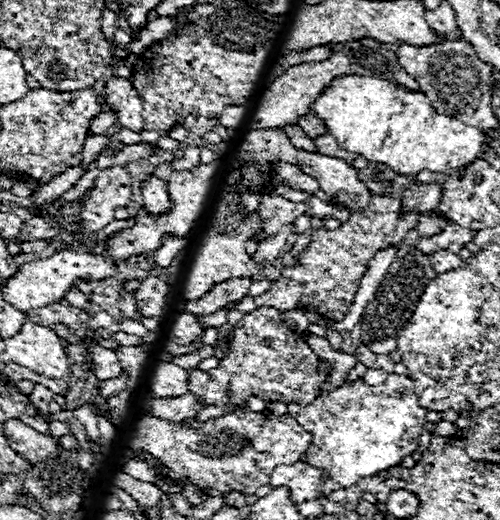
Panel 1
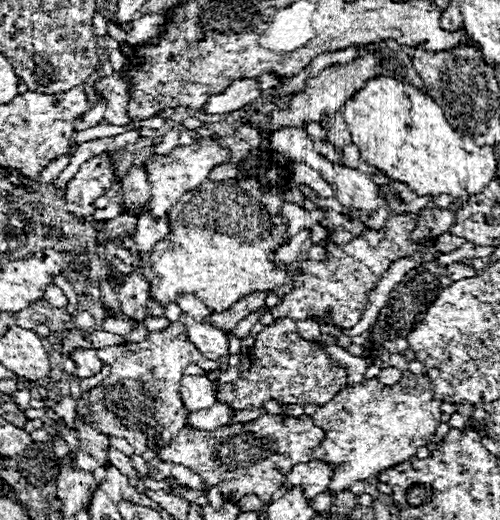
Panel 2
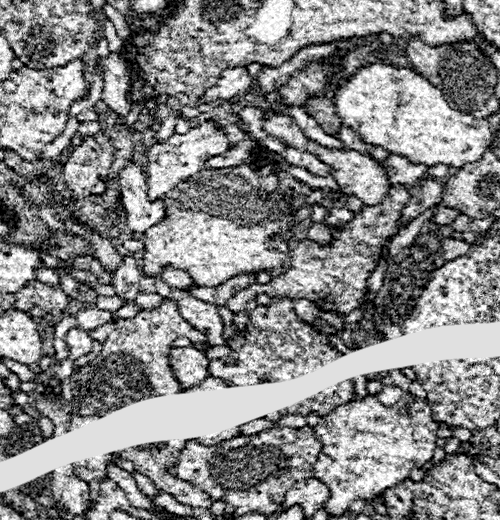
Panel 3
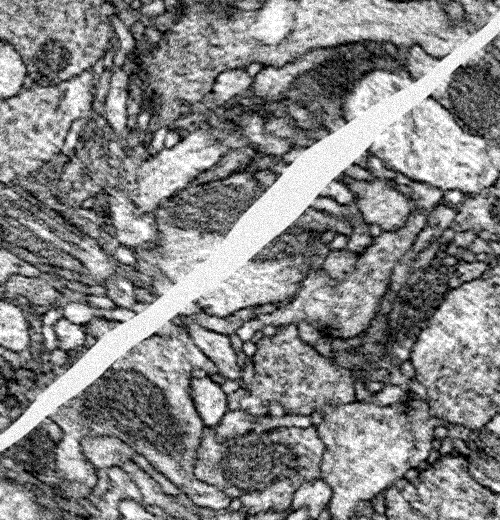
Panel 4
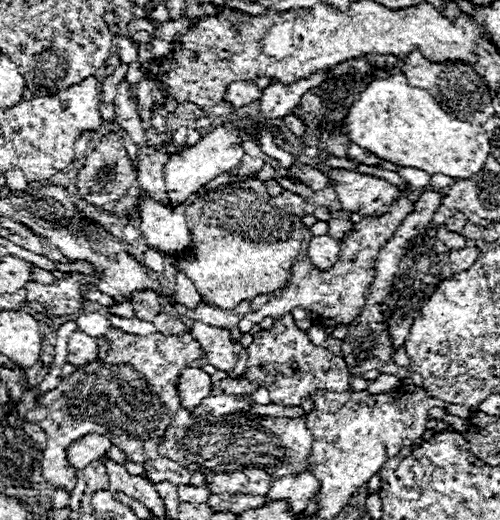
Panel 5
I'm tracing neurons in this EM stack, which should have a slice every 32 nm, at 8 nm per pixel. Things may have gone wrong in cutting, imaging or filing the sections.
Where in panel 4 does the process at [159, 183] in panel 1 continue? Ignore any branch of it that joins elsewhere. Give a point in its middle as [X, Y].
[132, 230]

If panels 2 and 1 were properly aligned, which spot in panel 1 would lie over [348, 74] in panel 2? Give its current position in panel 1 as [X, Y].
[317, 75]

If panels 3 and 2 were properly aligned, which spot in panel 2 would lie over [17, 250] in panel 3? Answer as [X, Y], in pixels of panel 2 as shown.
[19, 266]

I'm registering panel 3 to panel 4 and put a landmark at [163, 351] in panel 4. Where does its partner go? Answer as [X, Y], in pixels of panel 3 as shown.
[149, 327]

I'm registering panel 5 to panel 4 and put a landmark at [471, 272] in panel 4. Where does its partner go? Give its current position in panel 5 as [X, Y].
[463, 261]

